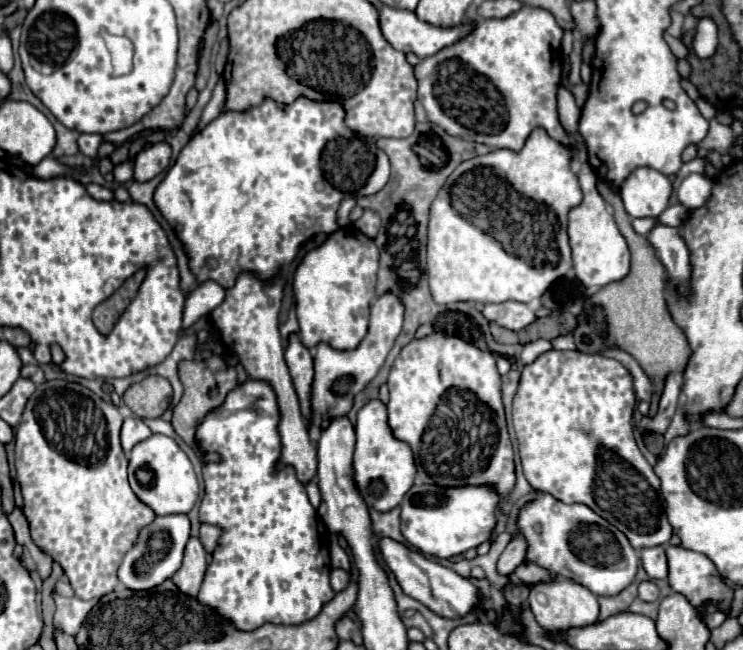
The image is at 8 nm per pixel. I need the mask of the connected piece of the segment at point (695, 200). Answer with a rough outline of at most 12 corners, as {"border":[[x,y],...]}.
{"border":[[692,173],[676,195],[686,209],[698,209],[710,197],[712,179]]}

